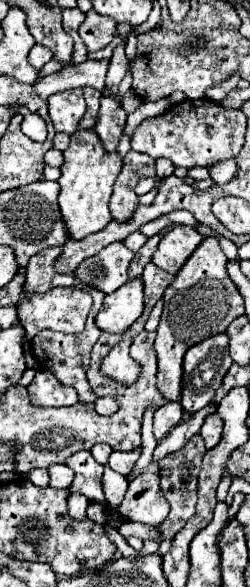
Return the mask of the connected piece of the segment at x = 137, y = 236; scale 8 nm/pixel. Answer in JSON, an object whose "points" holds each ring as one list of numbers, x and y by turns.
{"points":[[138,230,138,232,132,232,132,234,124,240,124,244,126,244,126,248,138,252,138,250,146,244,146,240,148,240,148,236,144,236,144,234]]}

